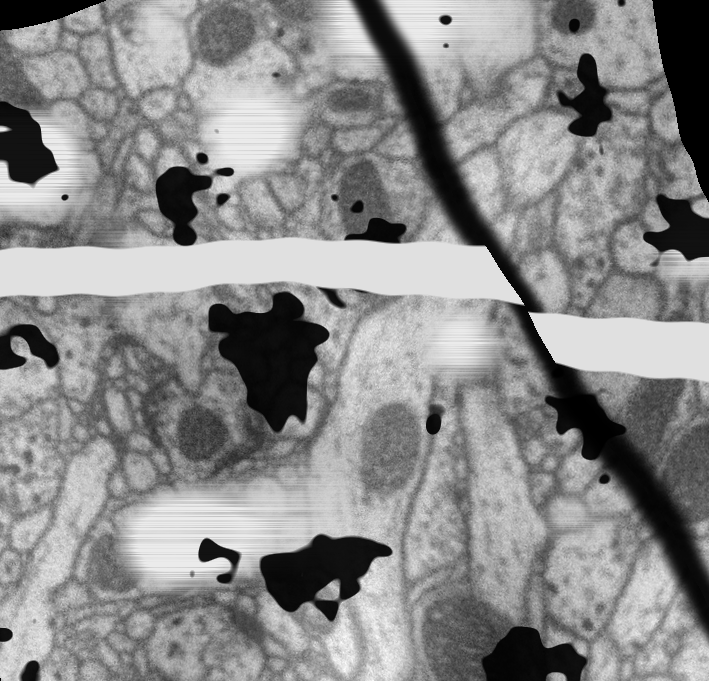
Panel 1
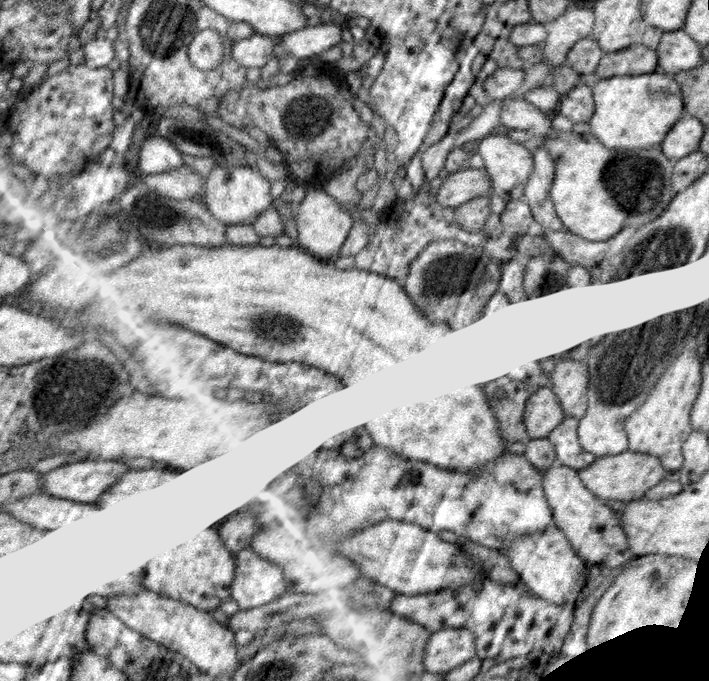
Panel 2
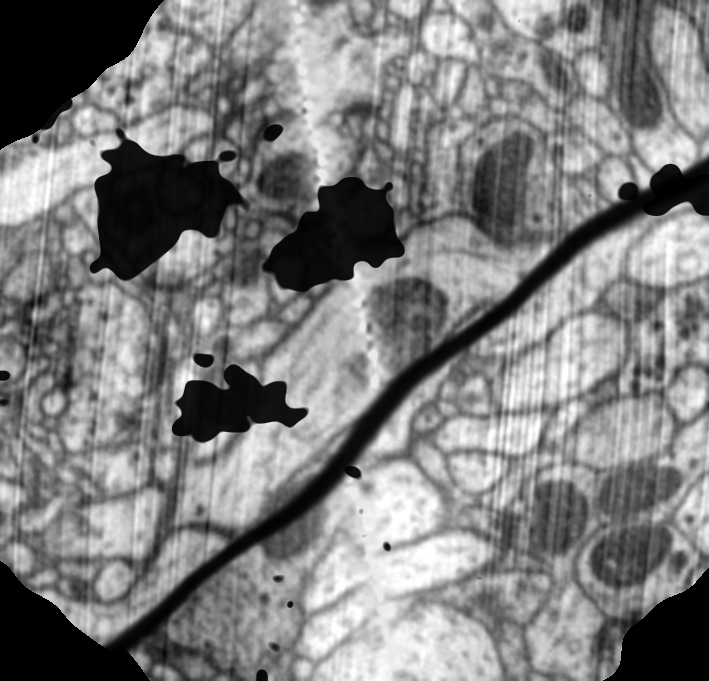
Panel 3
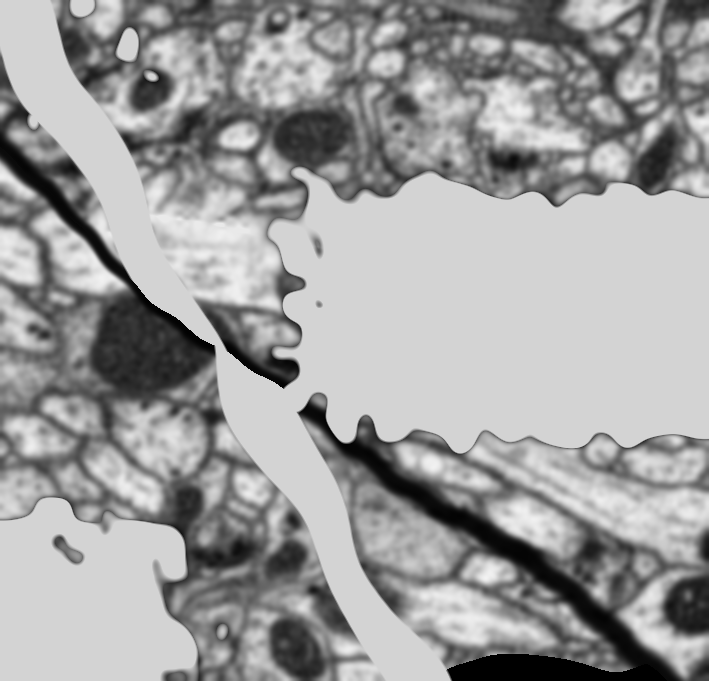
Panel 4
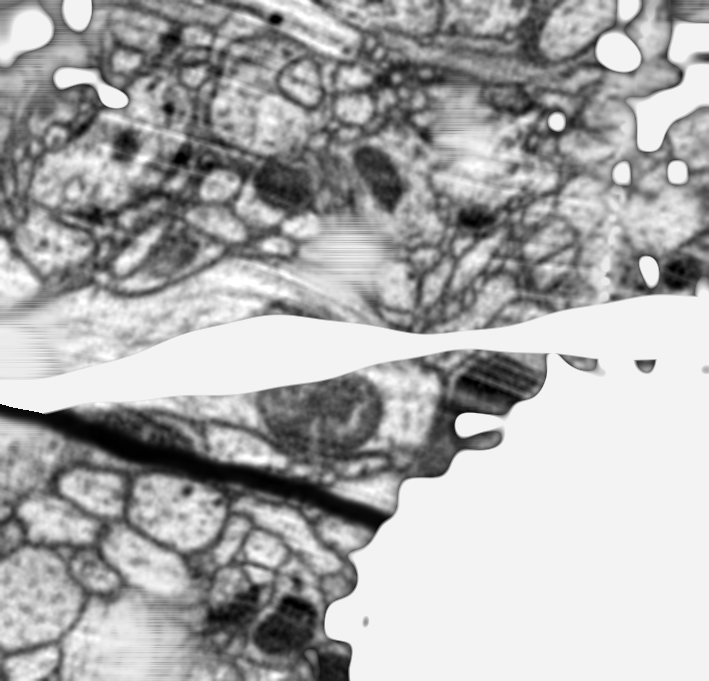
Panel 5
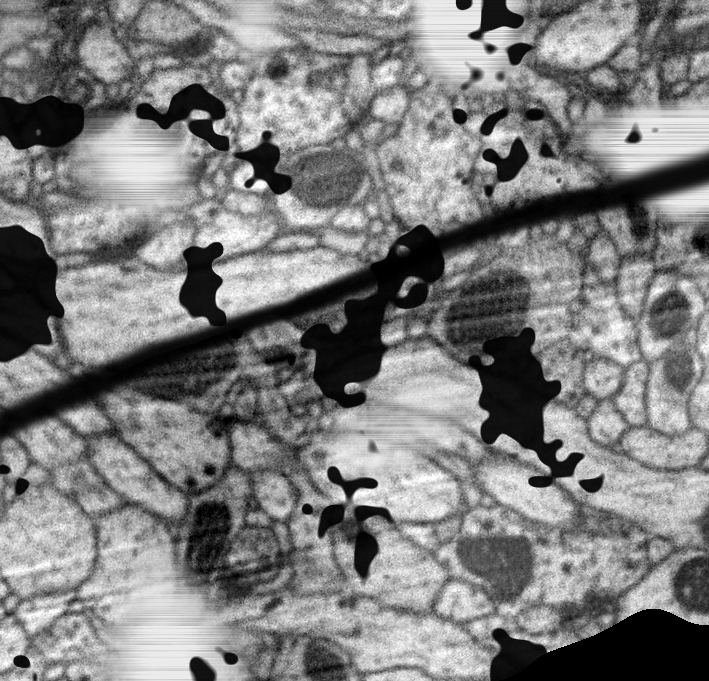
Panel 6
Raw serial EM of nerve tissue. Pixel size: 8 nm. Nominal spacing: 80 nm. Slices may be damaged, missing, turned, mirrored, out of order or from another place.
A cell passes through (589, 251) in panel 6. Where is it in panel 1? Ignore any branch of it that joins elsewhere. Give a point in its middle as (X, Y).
(347, 142)

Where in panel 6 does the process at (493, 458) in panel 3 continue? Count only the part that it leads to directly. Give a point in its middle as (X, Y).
(275, 495)

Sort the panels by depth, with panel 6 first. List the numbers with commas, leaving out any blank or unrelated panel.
6, 4, 5, 3, 1, 2

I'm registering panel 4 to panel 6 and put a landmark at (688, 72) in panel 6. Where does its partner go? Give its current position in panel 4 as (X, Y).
(687, 37)

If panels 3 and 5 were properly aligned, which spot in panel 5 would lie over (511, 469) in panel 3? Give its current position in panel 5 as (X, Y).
(292, 571)

